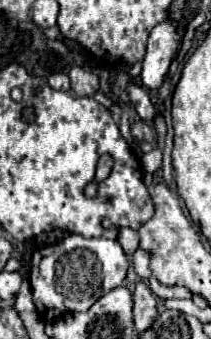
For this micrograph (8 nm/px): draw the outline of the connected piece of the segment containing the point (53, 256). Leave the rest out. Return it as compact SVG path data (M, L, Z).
M69 235L65 241L39 249L31 261L31 291L37 313L43 321L53 321L65 313L87 311L97 301L97 289L107 293L119 287L127 275L129 261L117 241L111 239L87 239L81 235Z

